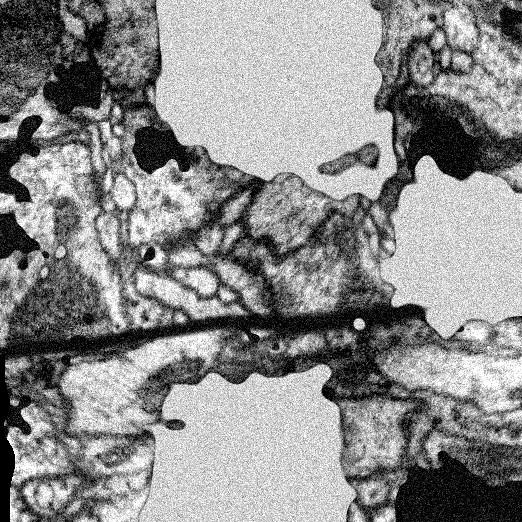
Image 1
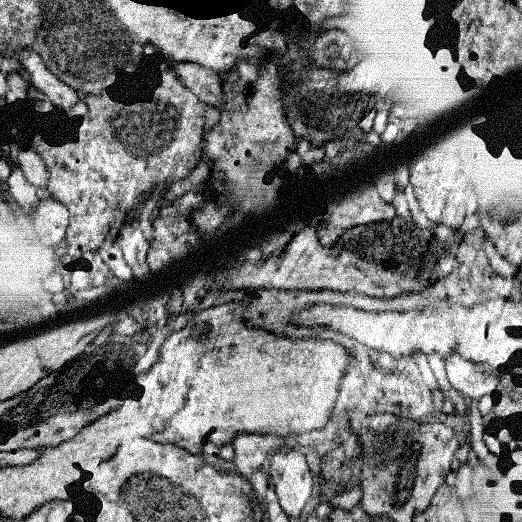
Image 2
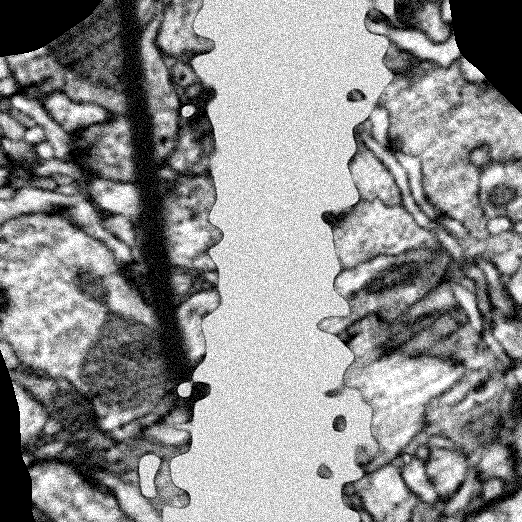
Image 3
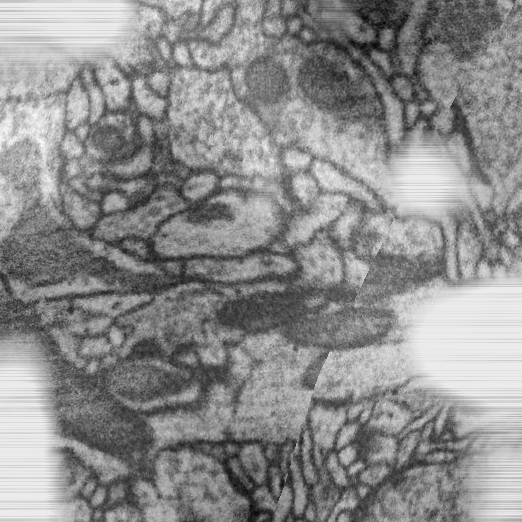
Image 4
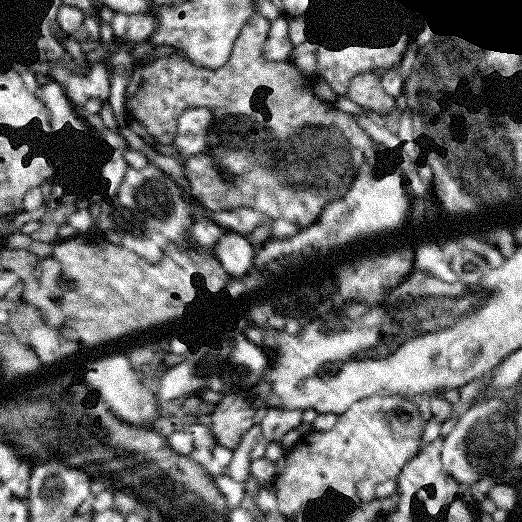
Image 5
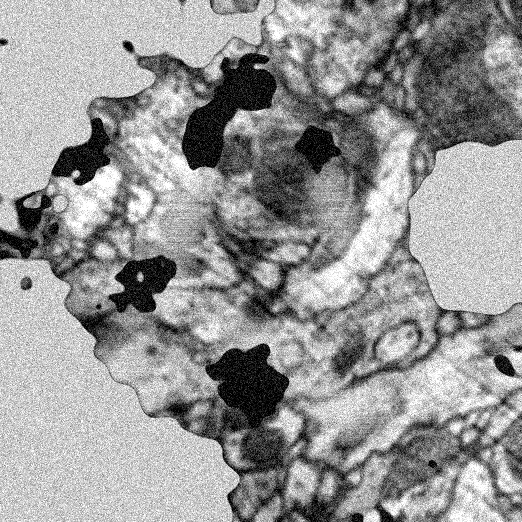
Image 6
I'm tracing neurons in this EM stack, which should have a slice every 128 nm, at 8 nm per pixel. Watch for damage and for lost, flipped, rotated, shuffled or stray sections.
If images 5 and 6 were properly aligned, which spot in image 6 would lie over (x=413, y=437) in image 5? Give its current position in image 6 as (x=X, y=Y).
(x=448, y=474)

